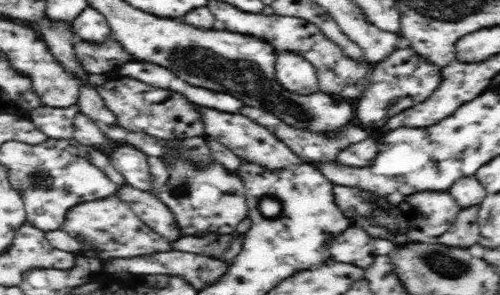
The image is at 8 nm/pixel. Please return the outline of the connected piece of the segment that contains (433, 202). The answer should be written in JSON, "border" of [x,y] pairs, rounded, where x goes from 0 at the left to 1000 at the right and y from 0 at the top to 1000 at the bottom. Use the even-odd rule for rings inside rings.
{"border":[[[846,647],[796,664],[794,702],[820,766],[858,803],[884,800],[904,769],[922,698],[898,647]]]}

